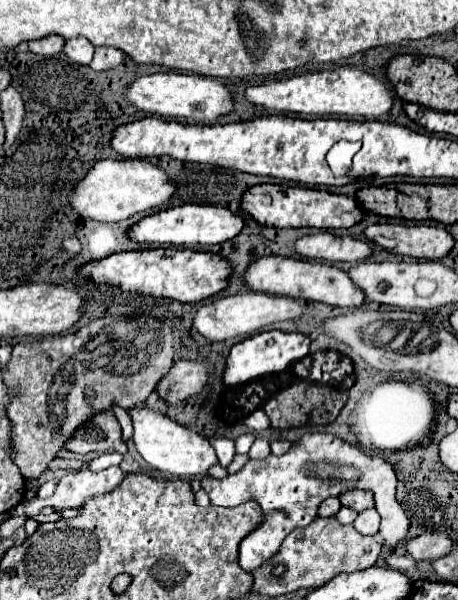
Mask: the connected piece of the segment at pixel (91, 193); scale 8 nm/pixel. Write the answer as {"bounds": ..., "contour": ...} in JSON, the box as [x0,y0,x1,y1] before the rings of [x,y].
{"bounds":[70,158,176,222],"contour":[[[126,158],[126,160],[100,160],[90,168],[86,178],[78,182],[70,194],[70,204],[80,216],[102,222],[122,222],[140,212],[160,208],[170,202],[176,194],[176,184],[170,176],[144,158]]]}

